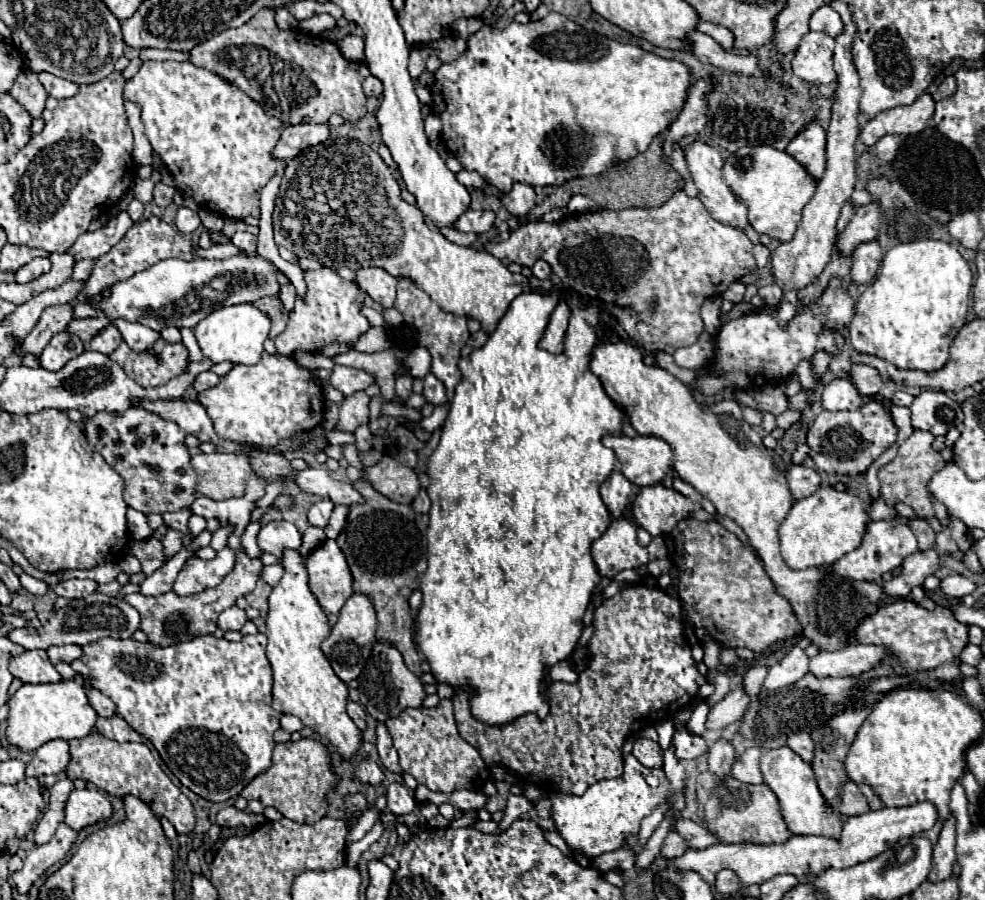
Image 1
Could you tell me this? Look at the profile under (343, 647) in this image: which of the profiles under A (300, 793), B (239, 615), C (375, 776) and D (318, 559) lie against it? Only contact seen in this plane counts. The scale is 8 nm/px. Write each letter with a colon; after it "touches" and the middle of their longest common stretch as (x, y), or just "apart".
A: apart
B: apart
C: apart
D: touches (345, 602)

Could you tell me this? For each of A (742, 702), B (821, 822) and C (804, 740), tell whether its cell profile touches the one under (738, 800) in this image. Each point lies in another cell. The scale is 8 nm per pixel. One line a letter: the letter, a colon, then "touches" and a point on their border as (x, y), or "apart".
A: apart
B: touches (778, 807)
C: apart

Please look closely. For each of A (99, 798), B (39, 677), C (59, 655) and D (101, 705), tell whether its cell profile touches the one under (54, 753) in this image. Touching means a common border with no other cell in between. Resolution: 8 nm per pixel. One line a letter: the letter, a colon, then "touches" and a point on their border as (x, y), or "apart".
A: apart
B: apart
C: apart
D: apart

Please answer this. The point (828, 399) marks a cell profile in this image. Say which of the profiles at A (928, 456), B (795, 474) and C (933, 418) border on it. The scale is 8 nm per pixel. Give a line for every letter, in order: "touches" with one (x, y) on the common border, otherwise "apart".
A: apart
B: apart
C: apart

